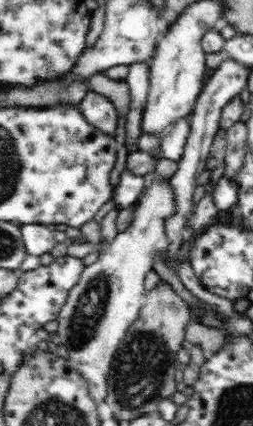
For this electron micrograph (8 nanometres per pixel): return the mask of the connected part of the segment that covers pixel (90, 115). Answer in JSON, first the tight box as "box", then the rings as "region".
{"box":[78,90,119,135],"region":[[[89,90],[78,106],[86,122],[99,133],[115,135],[119,116],[107,96]]]}

